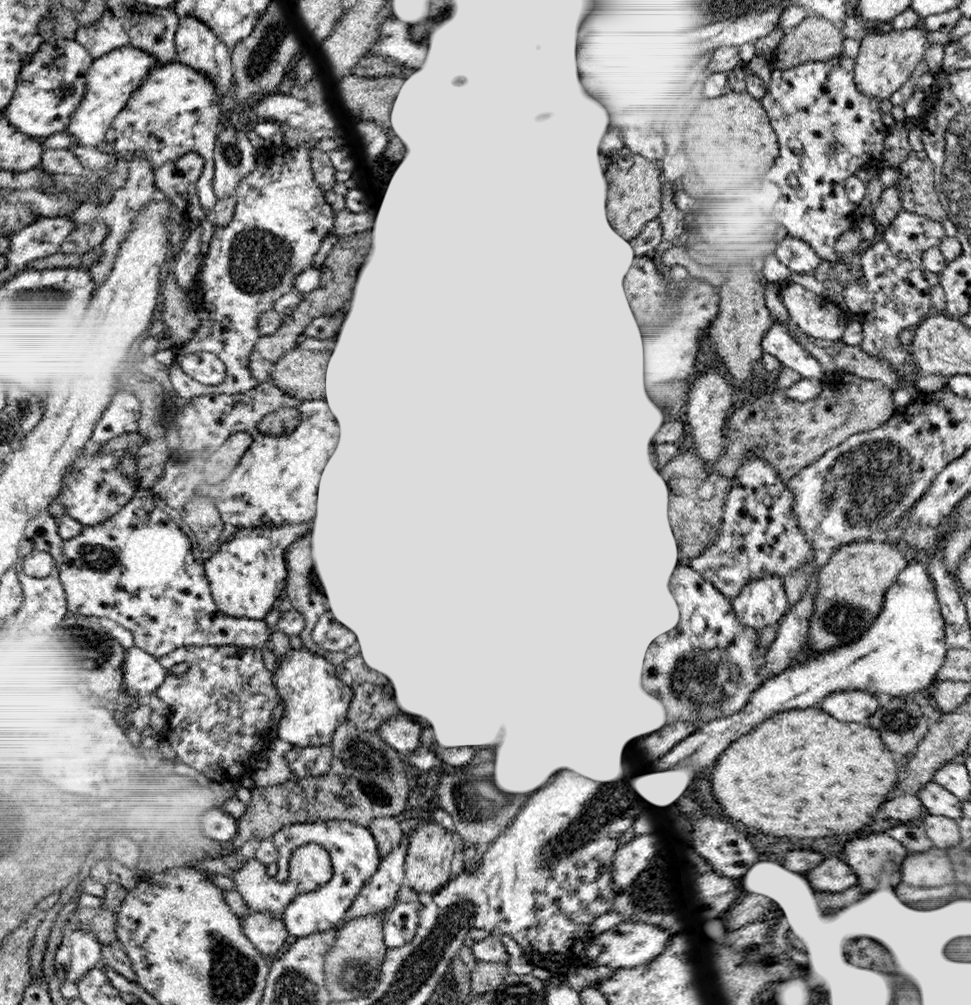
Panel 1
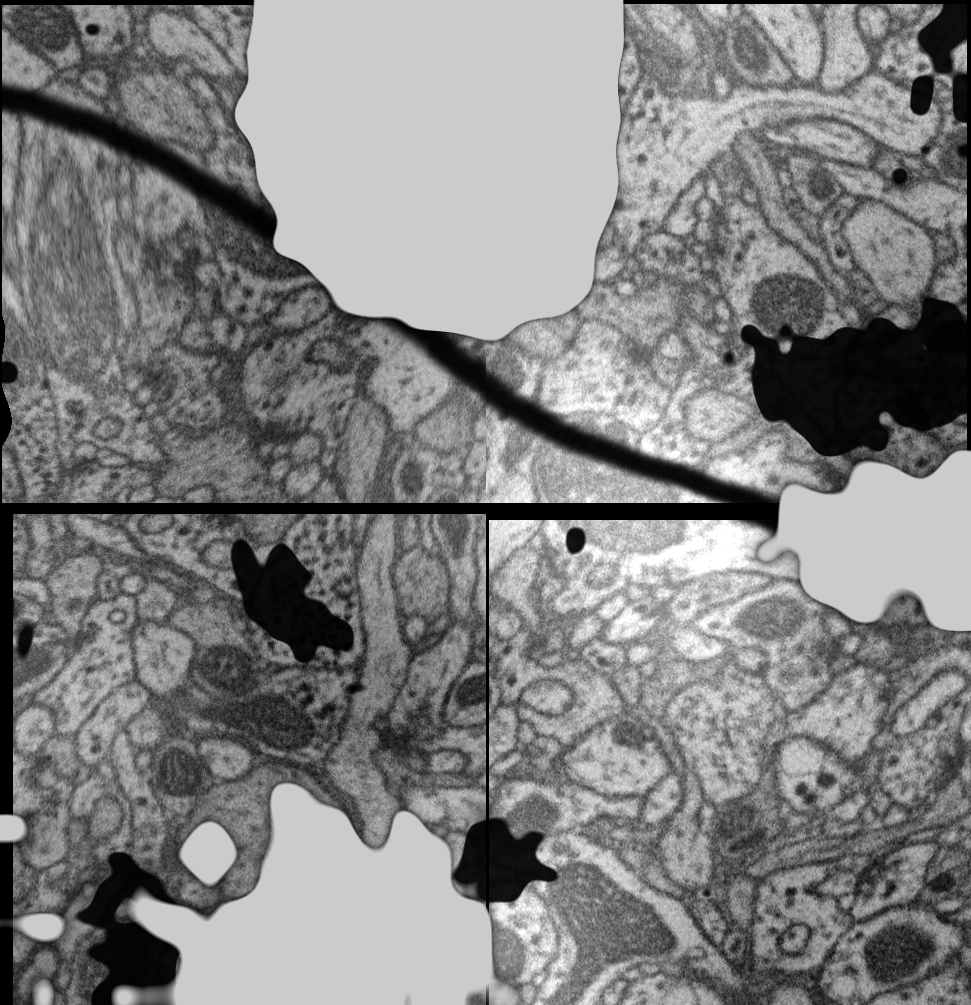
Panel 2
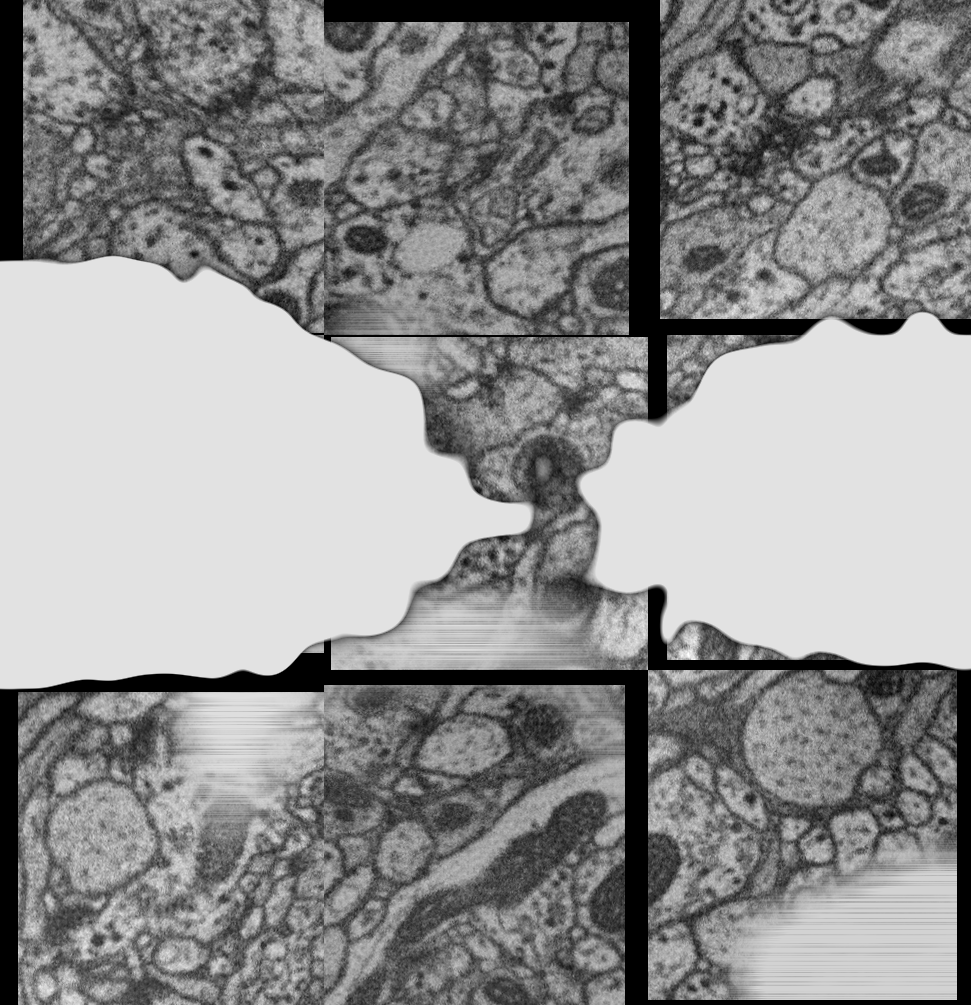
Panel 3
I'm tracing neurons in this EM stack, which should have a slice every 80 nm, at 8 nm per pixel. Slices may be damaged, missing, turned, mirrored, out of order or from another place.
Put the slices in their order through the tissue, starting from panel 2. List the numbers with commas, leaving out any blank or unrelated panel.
2, 3, 1

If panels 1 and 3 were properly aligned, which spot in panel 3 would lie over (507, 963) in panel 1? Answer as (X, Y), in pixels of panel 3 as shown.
(488, 957)

